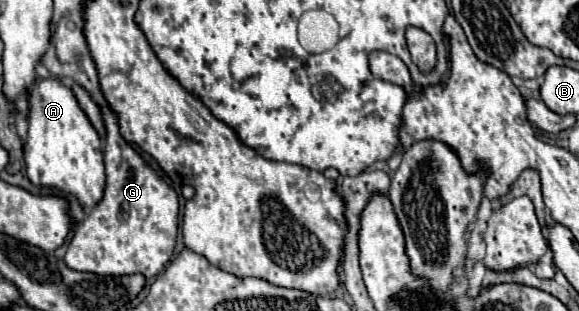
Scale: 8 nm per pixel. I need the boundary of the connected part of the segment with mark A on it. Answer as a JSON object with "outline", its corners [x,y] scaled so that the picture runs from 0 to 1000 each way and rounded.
{"outline":[[[66,251],[52,309],[52,386],[45,450],[45,553],[59,598],[93,605],[135,637],[138,662],[155,682],[180,630],[183,547],[173,489],[173,444],[131,334],[124,289],[100,257]]]}

